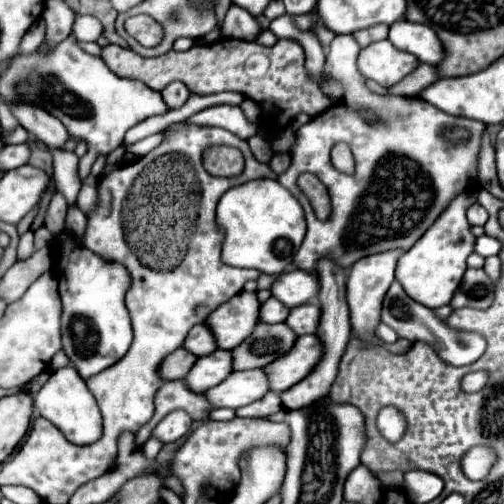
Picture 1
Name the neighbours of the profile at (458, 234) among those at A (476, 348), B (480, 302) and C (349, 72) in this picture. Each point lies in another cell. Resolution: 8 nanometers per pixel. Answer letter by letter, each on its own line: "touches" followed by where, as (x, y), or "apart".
A: touches (411, 297)
B: touches (458, 286)
C: touches (437, 218)

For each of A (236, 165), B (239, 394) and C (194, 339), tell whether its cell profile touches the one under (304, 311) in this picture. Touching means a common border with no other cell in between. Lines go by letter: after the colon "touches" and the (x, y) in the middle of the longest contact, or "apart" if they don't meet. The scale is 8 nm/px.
A: apart
B: apart
C: apart

